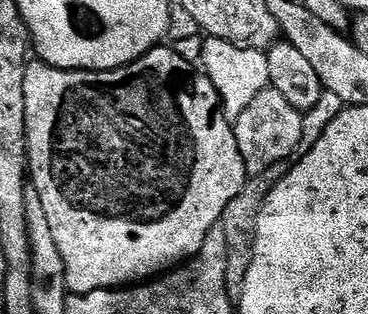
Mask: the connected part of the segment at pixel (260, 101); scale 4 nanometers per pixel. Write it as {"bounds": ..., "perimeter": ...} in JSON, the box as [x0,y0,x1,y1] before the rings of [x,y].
{"bounds":[232,87,303,177],"perimeter":[[[272,87],[259,91],[251,103],[232,122],[233,134],[239,143],[239,155],[243,155],[245,171],[249,177],[263,175],[267,167],[275,167],[275,163],[289,161],[297,153],[299,143],[303,139],[302,110],[296,109],[279,95]]]}

